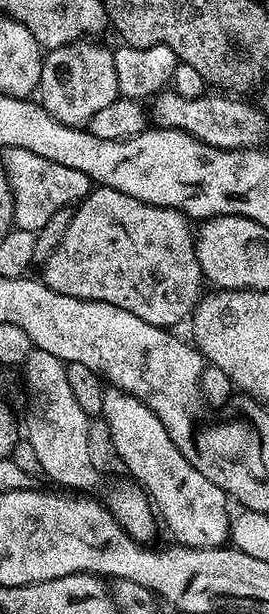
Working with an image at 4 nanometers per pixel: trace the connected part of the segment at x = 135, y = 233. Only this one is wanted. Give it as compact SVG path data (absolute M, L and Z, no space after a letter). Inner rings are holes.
M98 186L76 204L63 241L43 264L43 281L55 293L107 301L107 305L119 305L119 309L127 309L156 327L176 328L176 323L184 319L186 322L192 316L203 294L203 276L195 253L195 231L189 226L189 216L174 207L151 205L114 187Z

